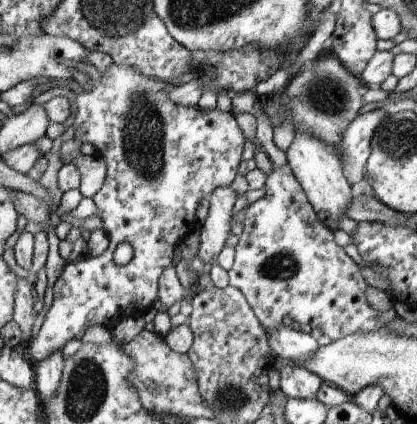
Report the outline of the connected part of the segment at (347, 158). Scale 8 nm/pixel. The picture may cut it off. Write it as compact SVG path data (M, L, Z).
M377 109L356 116L342 137L341 164L351 186L365 177L366 163L372 151L370 147L372 135L380 121L386 119L386 115L388 113Z

